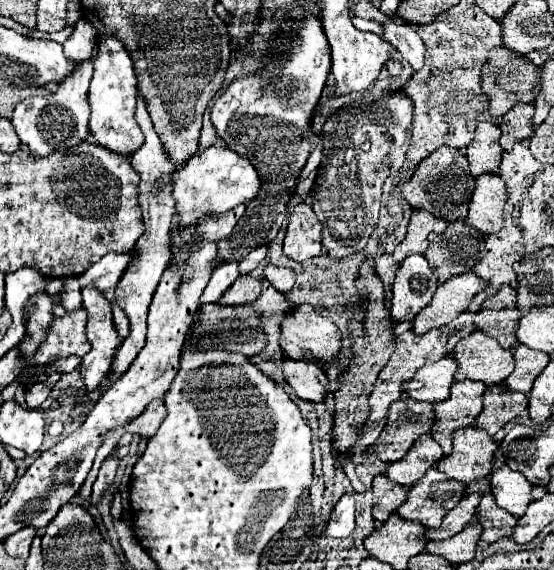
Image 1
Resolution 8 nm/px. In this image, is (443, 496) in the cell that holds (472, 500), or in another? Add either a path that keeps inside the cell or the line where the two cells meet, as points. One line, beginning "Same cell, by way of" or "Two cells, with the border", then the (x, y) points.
Two cells, with the border (427, 529), (440, 526), (444, 514), (447, 514), (448, 510), (456, 506), (465, 495)

